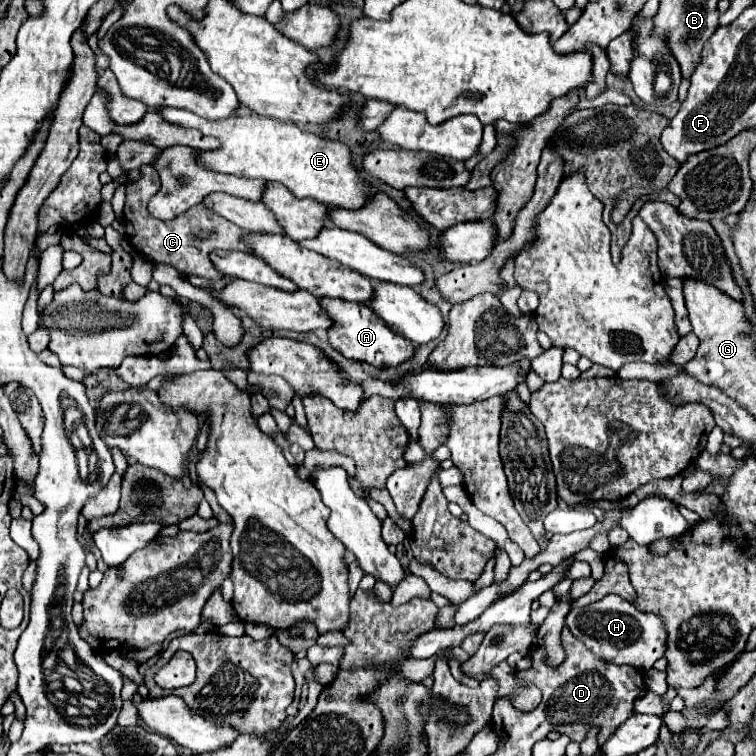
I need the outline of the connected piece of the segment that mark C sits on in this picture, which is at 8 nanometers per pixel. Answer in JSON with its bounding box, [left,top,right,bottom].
[125,165,251,279]

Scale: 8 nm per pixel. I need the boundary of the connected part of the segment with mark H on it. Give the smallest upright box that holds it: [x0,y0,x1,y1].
[565,595,667,671]

